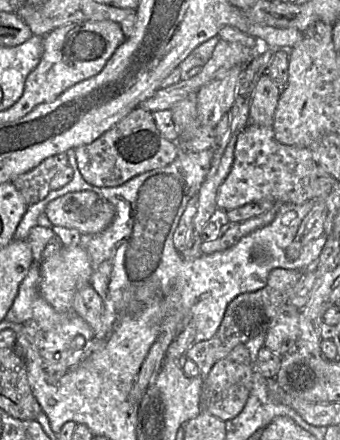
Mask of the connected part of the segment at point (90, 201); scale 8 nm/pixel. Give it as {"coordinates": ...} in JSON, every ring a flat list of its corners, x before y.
{"coordinates":[[78,191,50,201,44,214,53,226,75,229,80,234,98,234,111,224,115,209,92,191]]}

